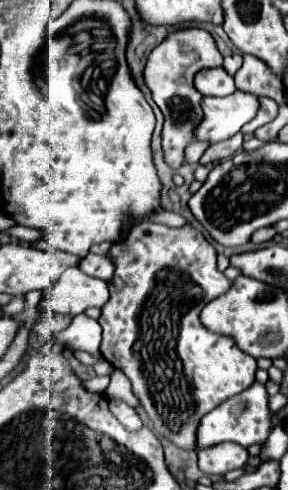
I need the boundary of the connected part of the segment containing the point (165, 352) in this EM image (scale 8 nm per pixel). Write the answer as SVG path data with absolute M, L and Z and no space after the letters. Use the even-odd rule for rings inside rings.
M147 221L131 227L125 243L117 243L109 251L109 257L115 263L115 277L109 281L111 297L101 307L99 317L99 325L103 327L101 355L113 367L123 369L141 407L153 421L155 433L187 451L195 451L199 419L219 403L251 387L257 371L257 363L251 355L239 351L229 337L215 335L199 323L199 313L205 303L223 295L231 287L231 281L217 269L215 255L215 247L189 223L177 229Z

